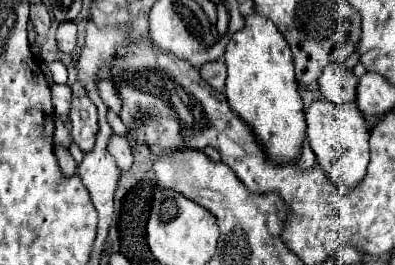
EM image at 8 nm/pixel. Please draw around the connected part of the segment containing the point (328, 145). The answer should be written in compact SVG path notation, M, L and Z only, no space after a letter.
M325 98L311 102L307 108L307 140L325 174L341 190L351 190L357 186L357 180L365 176L369 164L369 128L355 102L345 106L333 104Z

